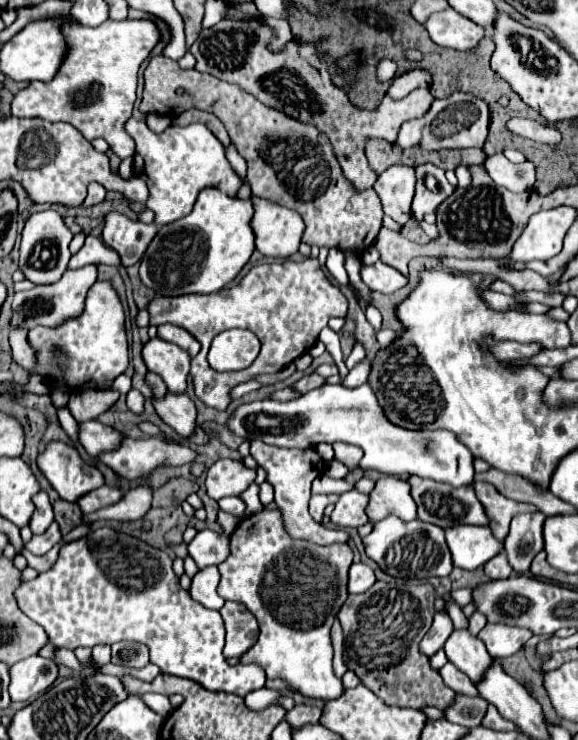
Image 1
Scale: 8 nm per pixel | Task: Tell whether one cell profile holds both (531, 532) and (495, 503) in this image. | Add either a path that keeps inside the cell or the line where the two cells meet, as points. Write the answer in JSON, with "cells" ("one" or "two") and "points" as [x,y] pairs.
{"cells":"two","points":[[504,542],[504,540],[507,538],[507,535],[509,534],[511,521],[517,515],[536,513],[538,510]]}

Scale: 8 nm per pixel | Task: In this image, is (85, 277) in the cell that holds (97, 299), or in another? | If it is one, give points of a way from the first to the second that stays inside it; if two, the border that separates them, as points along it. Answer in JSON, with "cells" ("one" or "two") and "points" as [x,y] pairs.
{"cells":"two","points":[[30,330],[38,326],[56,328],[57,325],[64,324],[66,320],[80,316],[83,312],[84,302],[89,289],[98,281]]}

